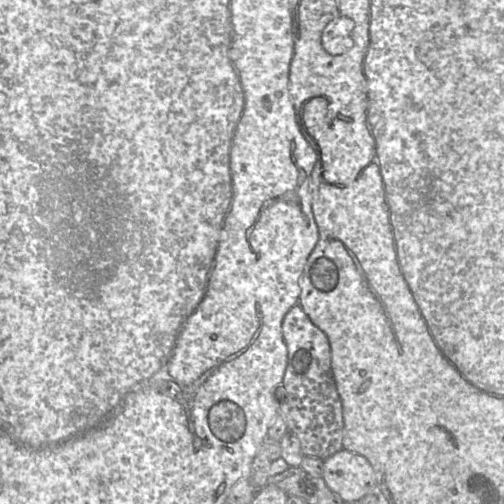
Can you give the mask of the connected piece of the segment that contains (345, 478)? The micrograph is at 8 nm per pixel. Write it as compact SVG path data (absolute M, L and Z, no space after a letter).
M344 449L324 460L322 478L344 502L357 501L377 487L369 461Z

